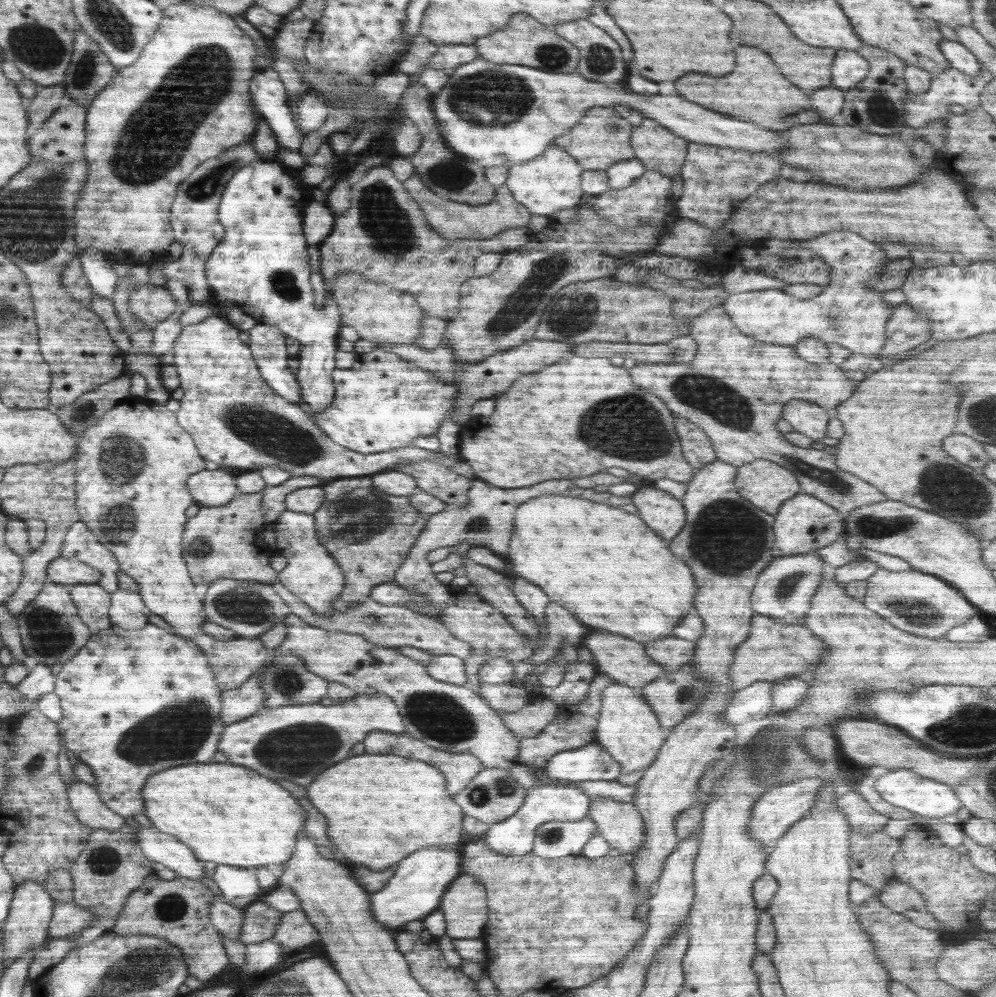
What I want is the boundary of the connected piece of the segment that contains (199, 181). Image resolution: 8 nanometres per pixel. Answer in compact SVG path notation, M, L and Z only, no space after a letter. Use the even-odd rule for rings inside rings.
M254 139L224 149L218 156L198 165L198 168L182 182L175 196L176 200L171 204L169 224L172 224L175 240L183 246L183 253L178 262L158 262L152 266L153 269L160 270L166 278L182 281L188 290L192 305L212 300L212 291L209 289L204 270L208 257L225 233L217 213L225 184L238 169L253 164L258 159L259 154L254 149Z

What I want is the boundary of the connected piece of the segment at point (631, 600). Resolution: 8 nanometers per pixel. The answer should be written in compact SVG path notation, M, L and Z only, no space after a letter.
M542 495L519 504L506 557L512 565L512 577L523 577L537 584L550 602L570 610L582 624L638 642L670 636L680 618L692 610L692 598L696 594L692 570L683 558L670 552L669 542L648 528L639 515L573 496Z

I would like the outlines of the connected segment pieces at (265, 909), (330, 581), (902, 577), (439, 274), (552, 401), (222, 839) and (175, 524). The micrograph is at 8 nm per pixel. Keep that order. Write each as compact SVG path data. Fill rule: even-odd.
M256 900L243 909L239 940L245 945L268 940L278 926L282 912L270 908L265 902Z
M286 509L273 523L273 529L276 535L273 552L287 560L286 567L278 573L279 581L318 614L329 615L333 600L342 592L346 582L338 563L317 537L315 518L311 514Z
M879 568L866 582L866 594L862 600L866 608L886 618L892 626L916 636L938 640L950 628L964 624L978 612L972 603L960 594L958 588L948 586L944 580L924 572L916 570L892 572Z
M384 164L372 167L365 176L352 185L350 206L340 216L335 218L332 232L319 245L322 258L321 270L324 278L326 297L331 298L332 288L336 276L344 272L358 272L358 276L370 278L374 282L392 284L394 290L412 294L419 306L423 309L422 314L430 314L450 322L459 313L459 294L462 284L475 278L474 265L476 257L487 252L511 251L522 246L532 231L526 226L508 229L499 235L489 239L473 239L466 237L459 241L450 242L439 232L436 232L425 219L418 203L409 195L404 188L403 182L399 181L389 167Z
M581 353L574 356L574 358L564 358L560 362L556 362L556 364L545 366L542 372L533 372L532 374L519 376L518 380L515 380L503 395L495 398L495 401L496 407L490 416L480 416L478 420L472 416L468 420L469 432L467 432L464 423L458 454L460 460L472 467L476 478L483 479L492 486L503 489L529 487L547 480L572 479L580 476L590 476L597 472L604 473L607 468L614 468L614 466L616 468L624 468L624 470L628 470L631 474L644 476L648 482L654 482L660 480L660 478L669 478L670 480L688 485L696 473L696 469L688 464L681 449L681 440L675 431L673 412L666 407L666 404L660 398L650 396L650 394L646 394L645 390L638 388L632 382L629 369L623 366L612 365L609 357L588 358Z
M230 762L185 764L158 772L144 786L144 800L144 816L150 819L154 828L175 836L198 860L244 868L284 864L295 851L296 836L308 816L281 785L252 768Z
M145 402L143 404L136 404L130 406L124 403L120 403L115 408L107 411L105 415L102 415L101 422L95 424L88 428L84 435L82 436L81 442L77 447L77 452L79 454L77 459L77 508L80 510L81 521L86 524L86 526L94 533L94 536L108 551L112 552L117 558L117 563L119 564L119 570L124 574L133 577L138 584L137 593L141 596L144 601L146 608L149 608L150 612L161 616L167 624L170 624L174 628L174 634L186 638L186 640L194 641L198 644L198 648L202 648L202 652L206 654L209 665L211 666L212 672L214 673L215 679L217 680L217 685L222 691L232 690L238 688L250 675L258 672L262 668L265 660L273 655L276 648L266 648L264 643L259 639L259 637L254 638L244 638L236 636L234 639L229 641L220 641L216 638L207 635L201 630L200 626L206 622L206 617L204 616L203 610L203 598L207 594L207 589L205 586L197 586L193 583L191 576L189 575L185 560L182 556L182 537L185 529L185 524L189 519L186 517L186 508L195 504L194 497L189 493L187 489L186 480L189 476L192 476L194 472L200 472L206 469L205 458L197 451L195 442L193 438L178 424L177 417L174 412L167 410L164 405L160 405L153 402Z

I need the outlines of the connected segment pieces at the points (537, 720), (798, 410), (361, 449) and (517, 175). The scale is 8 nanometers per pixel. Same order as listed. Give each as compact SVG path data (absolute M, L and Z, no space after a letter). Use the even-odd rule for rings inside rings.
M537 697L530 704L514 712L496 710L502 717L505 725L518 737L519 740L532 738L541 733L560 711L550 698Z
M790 400L782 411L782 419L787 420L796 432L813 438L815 443L826 437L826 429L831 419L824 408L806 400Z
M378 347L369 353L358 354L356 362L350 368L335 368L333 383L337 393L334 394L334 400L324 412L315 412L311 421L332 442L360 454L399 449L410 445L419 436L442 436L438 431L439 424L453 421L454 402L458 398L457 388L453 384L439 380L432 372L420 369L415 363L400 359L397 354Z
M554 144L546 148L546 152L530 162L511 166L509 175L505 180L505 185L513 197L523 204L531 214L538 216L548 216L564 210L564 208L574 208L582 204L582 196L587 196L580 186L580 174L583 173L582 167L566 154L562 148Z

